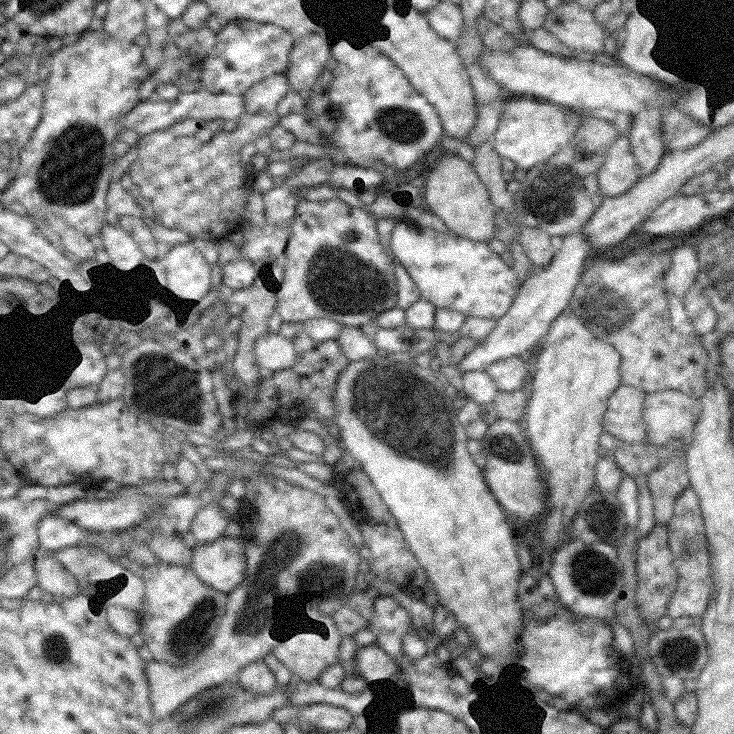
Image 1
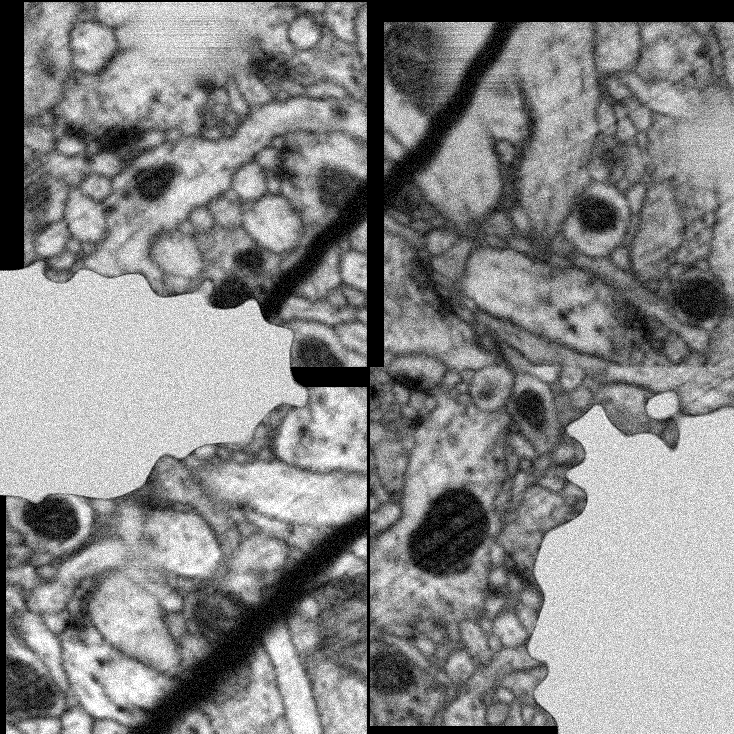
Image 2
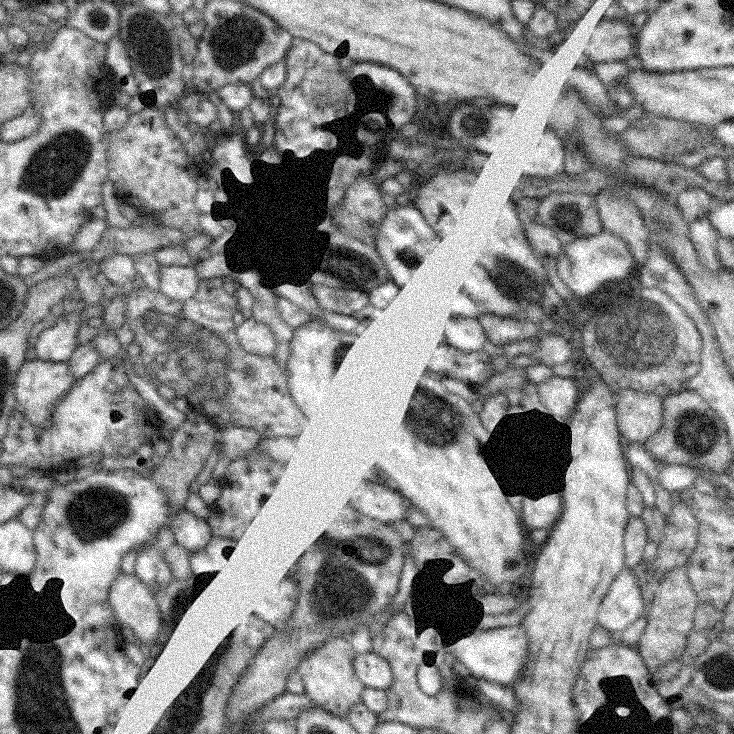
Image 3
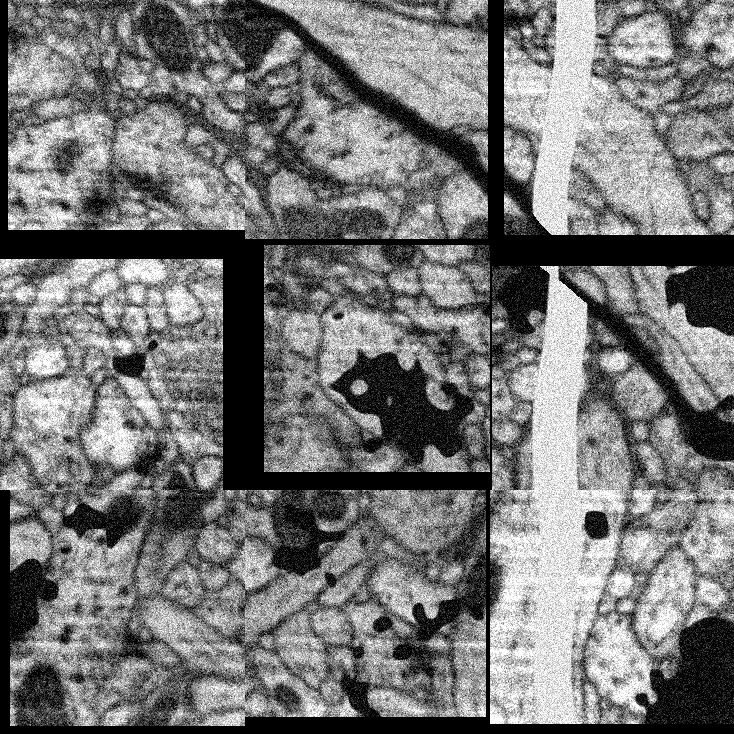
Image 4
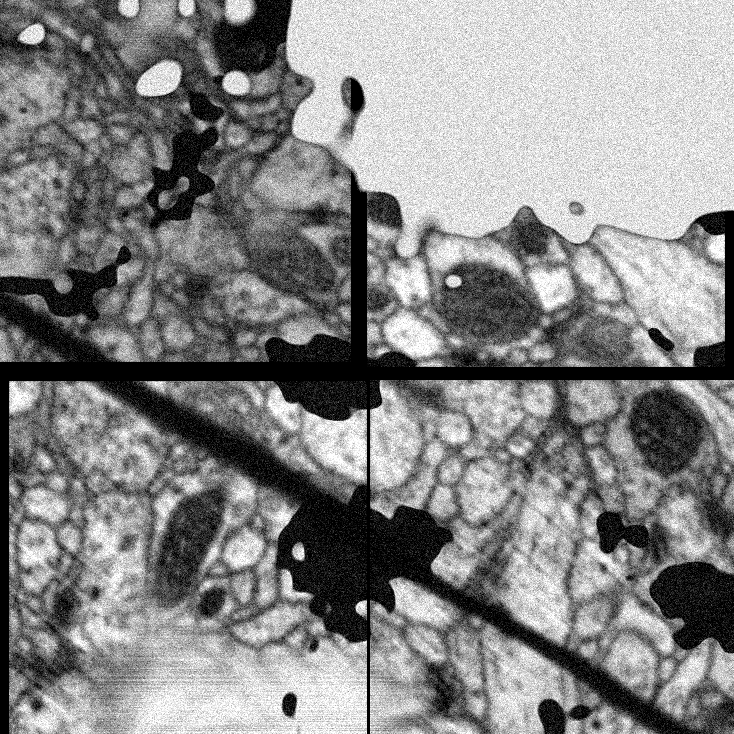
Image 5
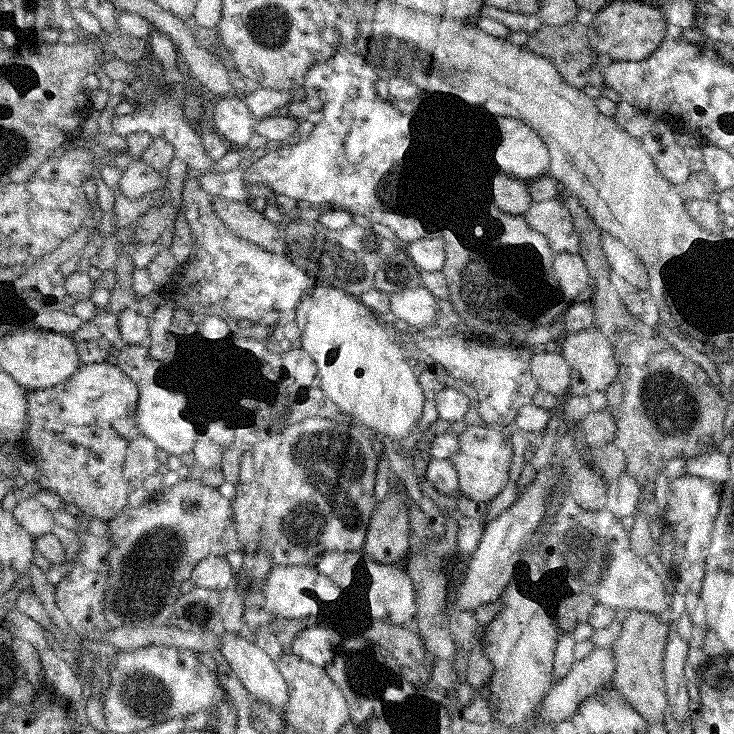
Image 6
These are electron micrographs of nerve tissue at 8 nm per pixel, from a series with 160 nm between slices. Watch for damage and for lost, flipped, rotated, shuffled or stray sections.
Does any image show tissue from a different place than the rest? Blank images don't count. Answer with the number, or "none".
none

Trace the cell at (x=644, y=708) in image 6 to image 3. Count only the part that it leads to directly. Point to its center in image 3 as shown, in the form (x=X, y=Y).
(x=671, y=613)

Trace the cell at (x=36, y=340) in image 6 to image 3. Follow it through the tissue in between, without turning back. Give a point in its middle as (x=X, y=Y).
(x=58, y=344)

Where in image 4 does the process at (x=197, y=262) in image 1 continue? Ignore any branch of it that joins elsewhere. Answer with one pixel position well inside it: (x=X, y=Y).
(x=184, y=309)

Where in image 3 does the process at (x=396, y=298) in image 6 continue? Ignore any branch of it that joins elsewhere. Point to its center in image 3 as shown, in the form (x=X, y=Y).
(x=464, y=334)

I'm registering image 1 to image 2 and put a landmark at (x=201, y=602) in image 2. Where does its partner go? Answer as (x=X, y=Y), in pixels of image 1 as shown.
(x=536, y=189)

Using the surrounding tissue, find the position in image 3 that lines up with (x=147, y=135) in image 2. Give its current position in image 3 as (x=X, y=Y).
(x=82, y=469)

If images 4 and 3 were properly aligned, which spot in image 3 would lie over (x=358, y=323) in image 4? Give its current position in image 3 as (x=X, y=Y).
(x=321, y=333)

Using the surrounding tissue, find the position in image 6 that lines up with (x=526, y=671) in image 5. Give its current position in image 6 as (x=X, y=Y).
(x=513, y=677)

